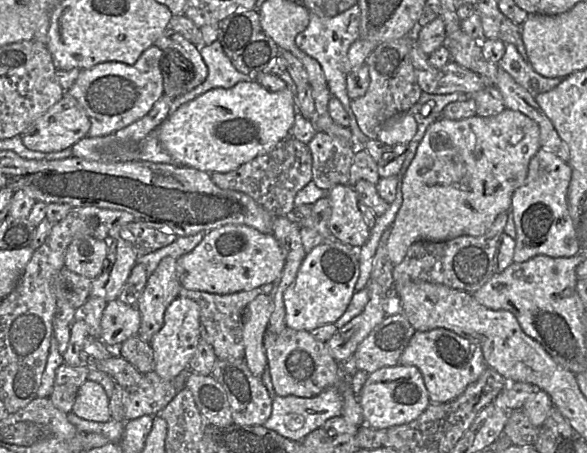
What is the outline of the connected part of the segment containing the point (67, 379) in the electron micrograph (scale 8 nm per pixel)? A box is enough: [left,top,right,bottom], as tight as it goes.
[50,364,91,413]

